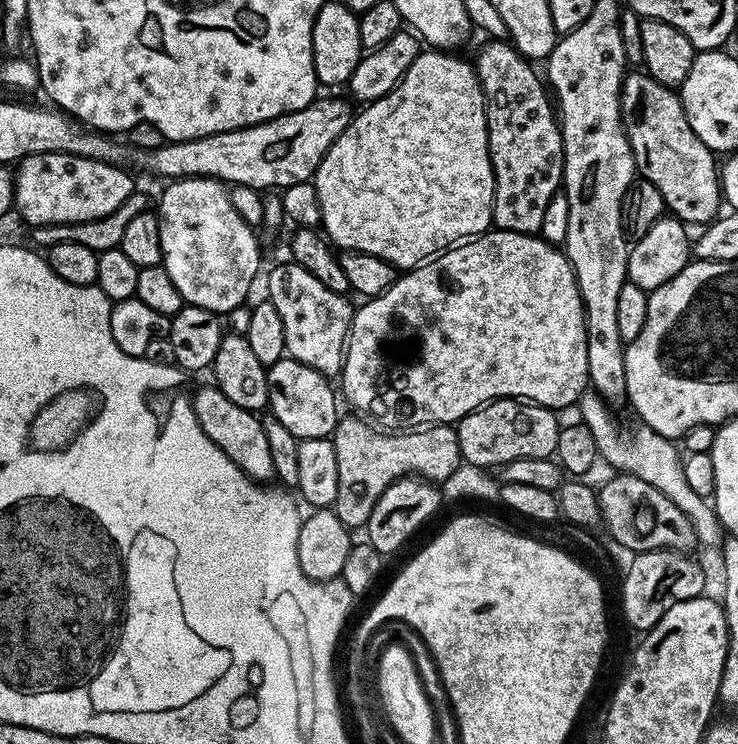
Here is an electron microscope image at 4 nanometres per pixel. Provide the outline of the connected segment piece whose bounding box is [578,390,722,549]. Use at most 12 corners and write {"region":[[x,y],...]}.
{"region":[[604,397],[578,401],[599,459],[650,482],[719,549],[713,505],[686,482],[681,449],[662,434],[620,428]]}

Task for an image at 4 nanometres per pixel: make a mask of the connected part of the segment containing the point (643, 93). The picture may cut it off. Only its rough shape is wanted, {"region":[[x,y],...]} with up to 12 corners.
{"region":[[643,70],[620,87],[639,179],[688,226],[722,208],[718,160],[679,95]]}

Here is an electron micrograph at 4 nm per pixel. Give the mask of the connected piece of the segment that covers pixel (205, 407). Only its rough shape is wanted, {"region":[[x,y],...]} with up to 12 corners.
{"region":[[215,383],[191,393],[198,426],[257,482],[275,477],[263,419]]}

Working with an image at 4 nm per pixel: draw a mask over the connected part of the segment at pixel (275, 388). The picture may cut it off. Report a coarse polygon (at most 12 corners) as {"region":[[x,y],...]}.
{"region":[[267,365],[268,408],[298,441],[336,431],[329,377]]}

